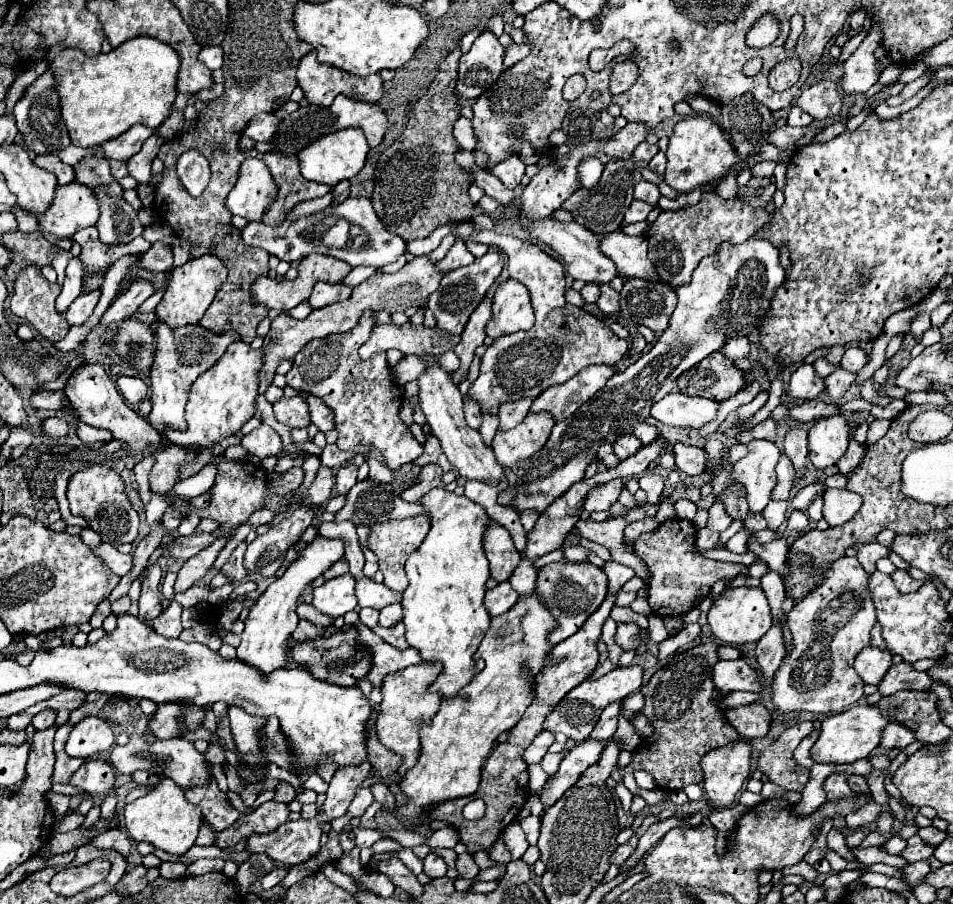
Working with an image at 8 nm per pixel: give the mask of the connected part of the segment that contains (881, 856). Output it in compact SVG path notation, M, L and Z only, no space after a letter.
M855 848L855 850L853 850L853 856L855 856L861 864L881 862L881 864L889 864L889 866L897 866L897 868L907 866L907 860L905 860L905 858L901 858L901 856L891 856L891 854L887 854L883 848Z

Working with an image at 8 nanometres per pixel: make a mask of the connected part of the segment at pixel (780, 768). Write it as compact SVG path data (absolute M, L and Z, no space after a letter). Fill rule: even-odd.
M799 722L787 728L771 746L759 754L757 770L761 770L773 784L779 784L783 790L801 792L809 780L809 770L795 764L793 752L809 732L811 722Z

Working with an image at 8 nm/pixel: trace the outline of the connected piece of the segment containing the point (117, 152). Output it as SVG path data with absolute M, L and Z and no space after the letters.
M135 124L135 128L131 128L131 132L123 132L121 136L117 136L115 140L107 140L103 146L105 150L105 158L111 160L129 160L131 156L135 156L145 138L151 136L151 128L143 128L143 124Z

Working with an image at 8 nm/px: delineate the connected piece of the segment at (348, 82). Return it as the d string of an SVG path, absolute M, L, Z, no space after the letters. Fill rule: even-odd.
M311 50L307 56L303 56L299 70L297 70L297 82L299 82L301 90L305 92L307 102L315 104L315 106L329 106L335 100L335 96L339 96L339 94L349 96L351 100L361 100L361 102L377 102L383 96L383 80L379 74L371 74L365 78L351 76L339 68L317 62L315 50Z

